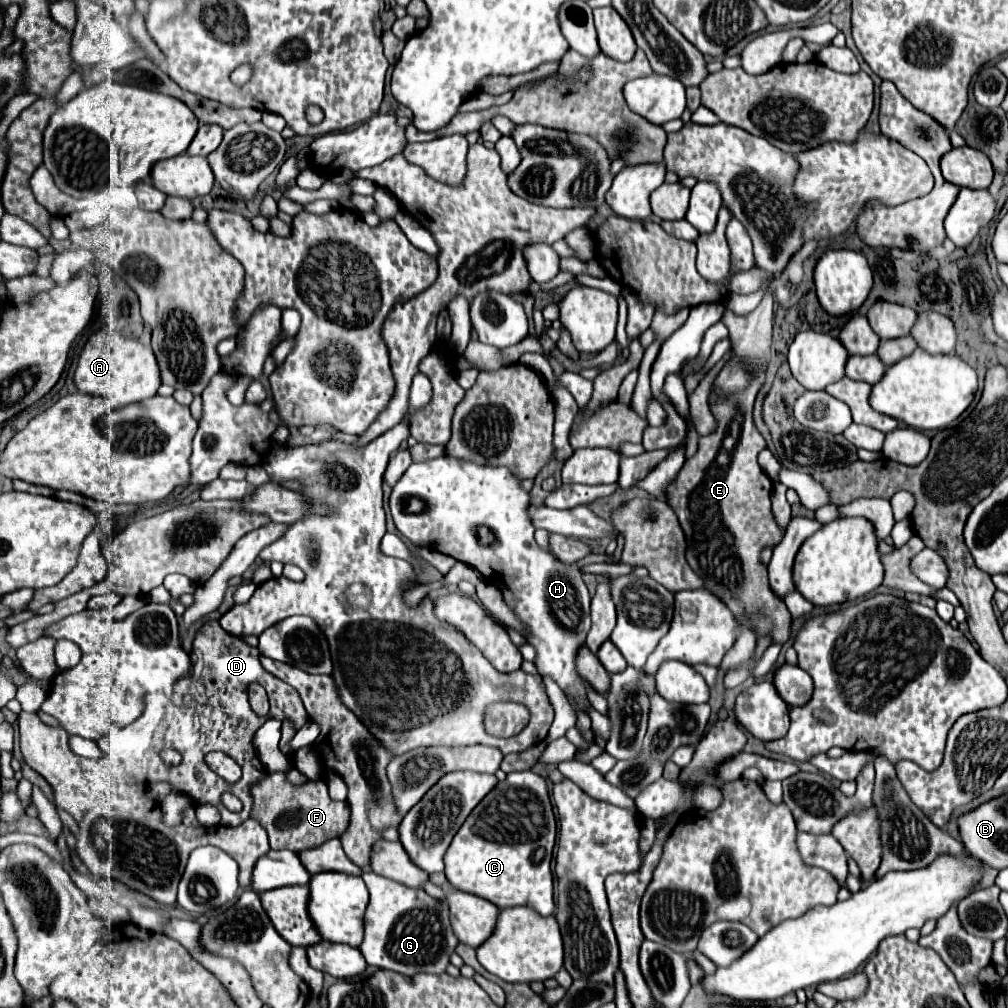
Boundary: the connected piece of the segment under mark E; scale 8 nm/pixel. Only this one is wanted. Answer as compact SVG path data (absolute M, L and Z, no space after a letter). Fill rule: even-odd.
M750 389L750 393L742 393L742 397L734 397L734 401L718 401L718 393L712 391L710 407L718 419L718 429L708 437L700 437L698 453L684 463L674 485L668 489L668 503L678 515L686 535L686 561L692 571L704 579L704 587L714 593L738 621L742 621L744 615L750 615L756 637L770 637L772 643L782 645L790 637L792 617L784 601L772 591L768 583L768 569L762 565L762 551L766 547L778 545L784 537L784 529L776 523L770 505L772 479L758 465L758 453L766 449L766 441L752 423L750 403L754 403L756 393L758 389Z

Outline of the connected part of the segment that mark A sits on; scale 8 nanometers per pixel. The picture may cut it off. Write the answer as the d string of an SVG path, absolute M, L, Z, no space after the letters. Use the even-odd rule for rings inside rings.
M102 329L94 333L86 341L84 349L80 351L78 365L74 371L74 383L78 391L106 397L114 409L120 409L120 407L126 407L128 403L140 403L148 397L154 397L160 387L160 369L156 365L156 359L150 347L144 347L136 339L128 339L128 337L122 337L120 333Z

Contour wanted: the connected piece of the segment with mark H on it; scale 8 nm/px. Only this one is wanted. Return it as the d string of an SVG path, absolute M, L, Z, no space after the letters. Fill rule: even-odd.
M446 455L428 459L422 463L412 463L406 469L406 473L398 479L398 483L392 487L392 495L390 495L390 511L392 511L396 529L418 547L432 547L438 553L450 555L462 563L472 565L484 575L488 583L496 585L502 591L504 601L514 609L514 613L530 629L530 637L526 639L538 651L538 659L536 659L538 673L550 675L560 685L562 691L570 691L576 703L582 709L586 709L588 699L586 699L582 679L576 673L574 657L576 657L578 647L586 641L586 633L590 629L590 595L578 571L578 565L560 563L558 559L552 557L552 553L540 551L540 547L534 541L536 527L532 525L530 513L528 513L530 505L532 505L530 491L522 489L522 479L510 469L486 467L486 465L478 465L472 461L446 457ZM410 499L420 499L424 503L424 511L410 513L408 511ZM480 525L486 525L488 529L494 531L494 537L496 537L494 543L482 545L478 541L476 527Z

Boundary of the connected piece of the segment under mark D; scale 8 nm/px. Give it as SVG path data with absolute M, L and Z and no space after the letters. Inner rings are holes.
M218 621L204 623L204 627L194 639L190 659L192 659L190 677L184 677L182 681L178 681L178 685L174 685L174 695L166 709L168 727L164 733L164 745L168 749L176 749L182 755L182 763L170 767L158 757L158 761L152 761L150 765L148 781L168 781L180 793L186 793L188 797L192 795L194 803L216 805L222 813L222 823L236 827L242 825L246 819L250 819L254 809L254 799L250 789L262 777L266 777L266 769L256 757L252 737L266 719L278 717L278 713L290 713L290 697L300 697L300 695L288 683L280 681L278 677L270 677L270 673L260 665L260 651L248 645L244 639L226 633ZM254 681L260 683L268 693L270 713L266 717L258 717L250 709L248 685ZM210 751L222 751L230 755L242 767L240 781L228 783L220 775L216 775L204 761L206 753ZM226 791L230 791L242 801L244 807L240 813L232 813L224 807L222 795Z

